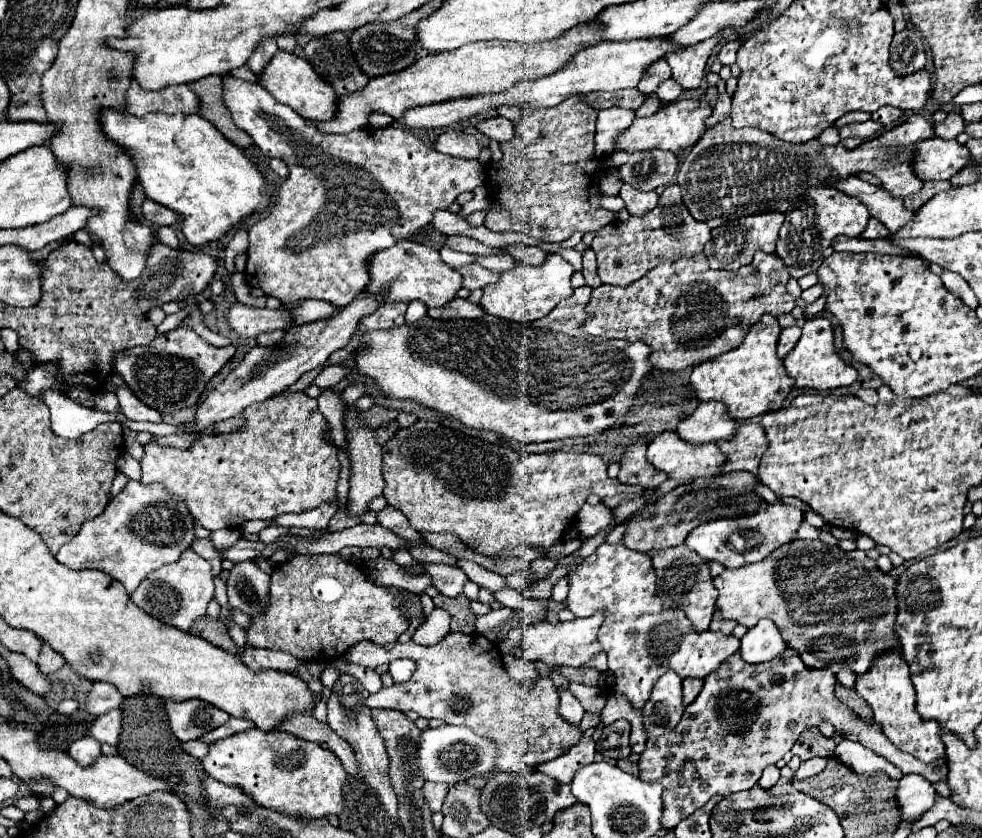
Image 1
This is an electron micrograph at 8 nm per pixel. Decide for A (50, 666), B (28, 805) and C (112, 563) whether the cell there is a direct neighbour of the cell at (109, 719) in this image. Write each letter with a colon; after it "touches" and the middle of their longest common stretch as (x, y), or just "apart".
A: apart
B: apart
C: apart

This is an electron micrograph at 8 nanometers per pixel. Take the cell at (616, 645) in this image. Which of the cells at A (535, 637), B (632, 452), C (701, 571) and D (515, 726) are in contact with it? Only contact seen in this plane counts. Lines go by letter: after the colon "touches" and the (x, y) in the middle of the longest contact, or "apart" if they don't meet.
A: touches (600, 625)
B: apart
C: touches (657, 594)
D: apart

